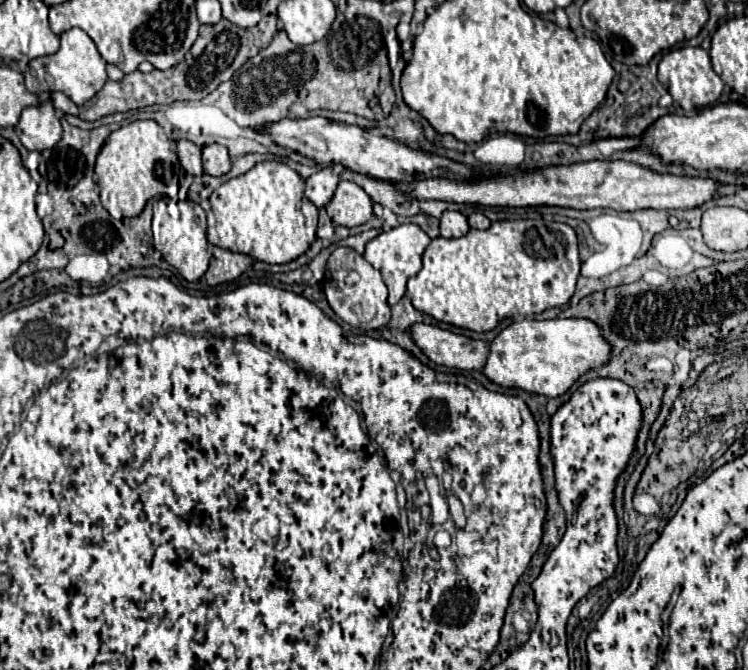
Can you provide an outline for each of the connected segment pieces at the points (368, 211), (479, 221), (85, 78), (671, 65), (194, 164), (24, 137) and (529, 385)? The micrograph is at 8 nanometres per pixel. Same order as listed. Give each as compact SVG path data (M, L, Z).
M340 181L326 211L334 223L344 227L362 225L374 215L370 197L366 197L366 191L352 181Z
M472 213L472 215L468 215L468 225L474 229L488 229L490 219L484 213Z
M68 29L60 35L60 49L52 55L32 59L26 69L26 89L30 93L44 93L44 91L62 91L68 95L76 105L84 105L102 89L108 81L106 75L106 61L102 61L94 41L82 29Z
M682 47L666 53L658 65L658 81L668 89L672 99L684 111L694 111L696 107L714 105L724 89L722 79L712 71L708 51L704 51L702 47Z
M188 139L178 141L178 159L183 169L186 169L190 175L200 176L204 173L202 169L202 149L194 145Z
M52 101L42 107L26 107L20 115L18 125L14 127L18 139L28 151L52 149L62 139L62 125L56 117Z
M516 319L506 329L502 329L488 345L490 345L490 353L486 357L484 375L492 383L502 387L518 387L546 397L564 395L582 373L604 365L610 357L610 345L604 341L598 325L588 319L550 319L550 321Z

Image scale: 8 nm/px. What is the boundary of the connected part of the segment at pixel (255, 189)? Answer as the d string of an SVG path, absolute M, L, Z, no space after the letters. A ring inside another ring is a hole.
M262 161L256 163L248 173L234 177L220 185L200 206L206 212L207 239L210 245L250 255L264 263L290 263L304 255L310 245L316 241L318 225L318 207L304 195L304 179L280 161Z

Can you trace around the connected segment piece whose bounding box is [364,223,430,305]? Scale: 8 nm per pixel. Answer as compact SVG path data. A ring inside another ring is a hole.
M412 223L406 225L398 225L390 231L382 231L378 237L374 237L372 241L366 243L366 251L364 251L364 259L382 273L384 283L388 287L388 303L396 305L406 291L406 283L410 277L414 277L420 269L422 269L422 253L428 247L430 237Z

